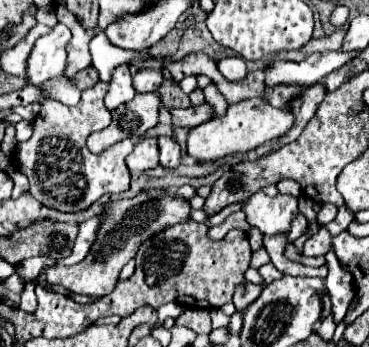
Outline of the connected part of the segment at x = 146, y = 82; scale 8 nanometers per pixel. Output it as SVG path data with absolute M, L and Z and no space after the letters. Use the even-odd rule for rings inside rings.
M140 70L132 76L132 86L138 94L156 92L162 82L164 82L164 76L160 70Z

